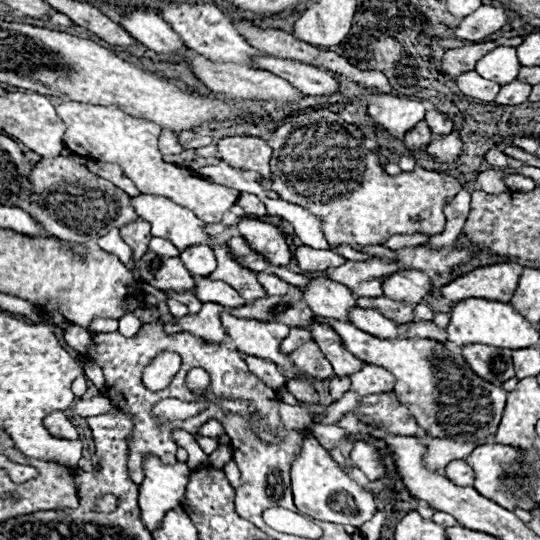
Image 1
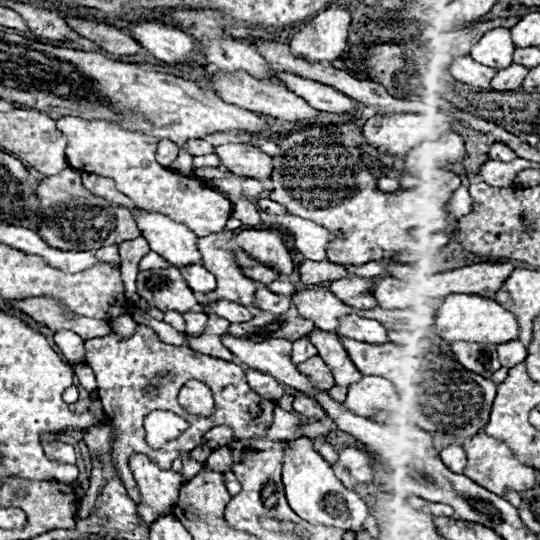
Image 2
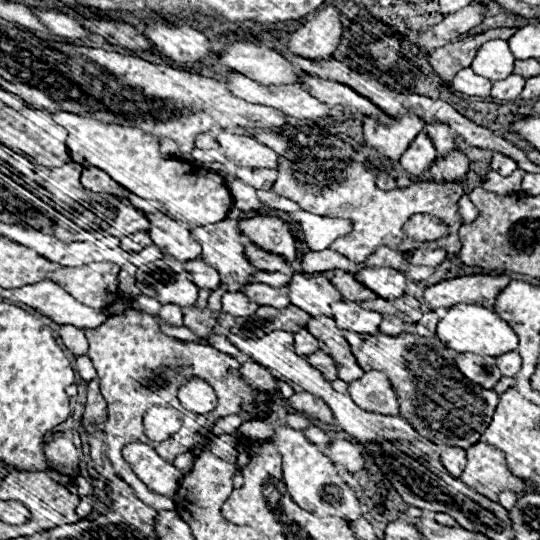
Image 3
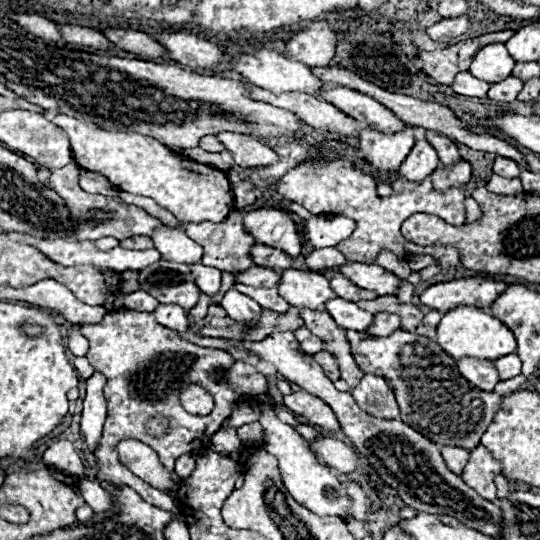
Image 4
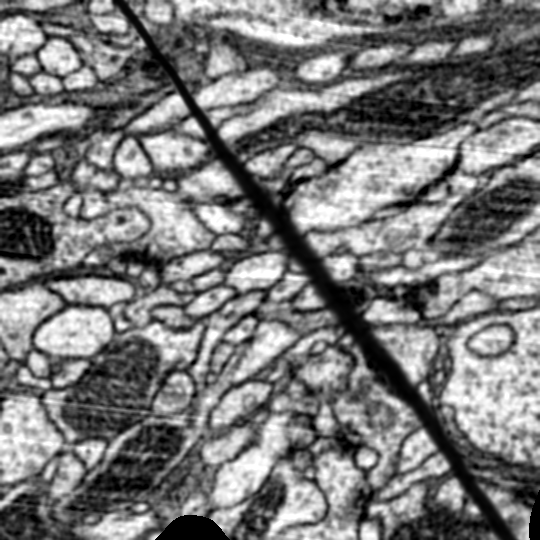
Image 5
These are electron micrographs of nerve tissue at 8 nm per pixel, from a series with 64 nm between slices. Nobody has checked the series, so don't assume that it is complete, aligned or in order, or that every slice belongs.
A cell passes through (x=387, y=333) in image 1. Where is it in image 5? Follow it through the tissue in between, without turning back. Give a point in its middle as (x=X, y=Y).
(x=204, y=303)

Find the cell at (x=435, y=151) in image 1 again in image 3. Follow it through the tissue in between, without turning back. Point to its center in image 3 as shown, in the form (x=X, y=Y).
(x=447, y=169)

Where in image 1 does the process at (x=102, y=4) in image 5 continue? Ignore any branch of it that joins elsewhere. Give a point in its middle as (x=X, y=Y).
(x=459, y=3)

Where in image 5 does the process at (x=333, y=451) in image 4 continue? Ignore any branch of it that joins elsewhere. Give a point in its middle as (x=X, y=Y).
(x=224, y=447)

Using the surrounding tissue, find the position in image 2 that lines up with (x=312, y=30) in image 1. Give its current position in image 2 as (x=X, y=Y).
(x=312, y=41)

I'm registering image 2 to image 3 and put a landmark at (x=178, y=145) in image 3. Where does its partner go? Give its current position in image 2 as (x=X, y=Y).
(x=178, y=153)

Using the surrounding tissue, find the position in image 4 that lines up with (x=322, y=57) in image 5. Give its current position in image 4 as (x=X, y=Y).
(x=204, y=48)

